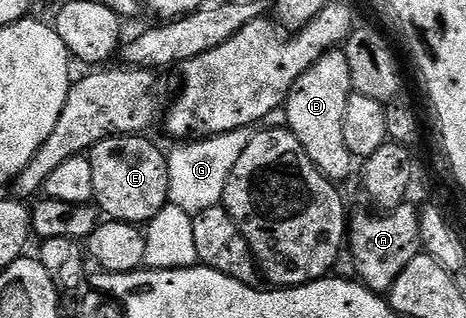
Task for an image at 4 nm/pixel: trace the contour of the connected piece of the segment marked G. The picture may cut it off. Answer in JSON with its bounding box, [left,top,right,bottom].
[167,128,253,214]

